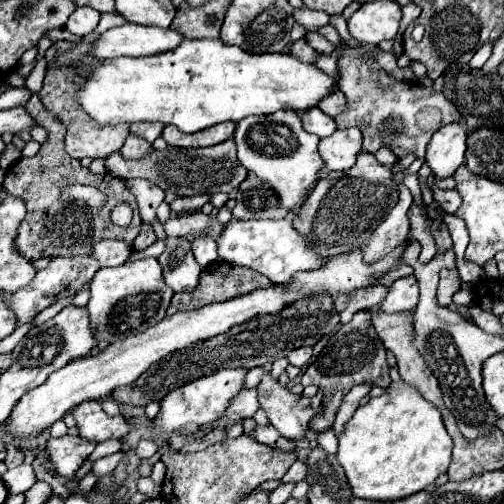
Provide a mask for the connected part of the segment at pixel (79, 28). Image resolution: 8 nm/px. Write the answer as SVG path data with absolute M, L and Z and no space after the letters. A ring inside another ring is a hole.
M76 7L76 11L70 15L66 29L78 37L84 37L88 33L94 31L94 27L98 25L100 13L92 7Z

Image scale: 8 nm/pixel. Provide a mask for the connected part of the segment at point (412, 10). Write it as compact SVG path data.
M410 3L402 7L402 13L403 15L400 22L398 37L402 37L404 31L410 25L410 23L412 23L412 21L416 20L420 16L421 8L414 3Z

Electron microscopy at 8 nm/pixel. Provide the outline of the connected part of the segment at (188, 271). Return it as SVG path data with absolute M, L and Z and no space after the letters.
M168 237L166 243L168 243L166 251L158 257L166 285L174 291L194 289L202 269L194 261L190 241L178 239L178 237Z

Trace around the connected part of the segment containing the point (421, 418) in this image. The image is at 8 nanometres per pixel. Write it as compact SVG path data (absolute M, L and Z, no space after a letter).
M390 369L390 379L390 387L380 397L356 409L340 437L336 457L344 467L354 497L372 501L410 497L446 473L452 461L452 439L446 433L440 409L426 401L416 387L408 385L398 369Z

